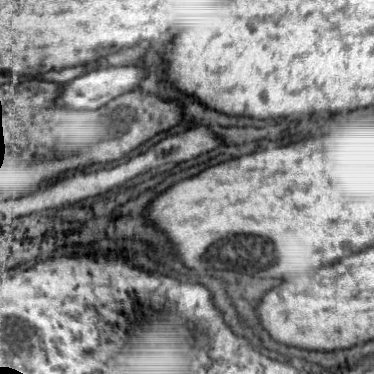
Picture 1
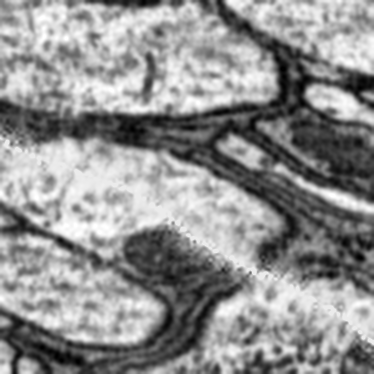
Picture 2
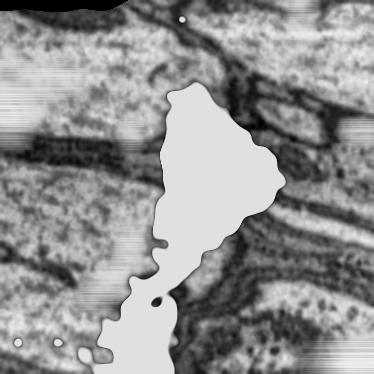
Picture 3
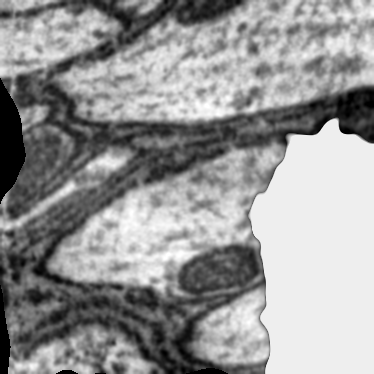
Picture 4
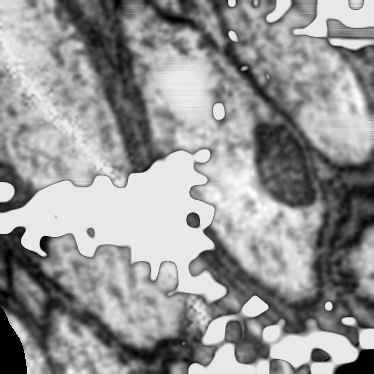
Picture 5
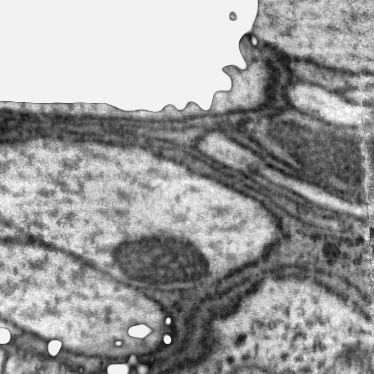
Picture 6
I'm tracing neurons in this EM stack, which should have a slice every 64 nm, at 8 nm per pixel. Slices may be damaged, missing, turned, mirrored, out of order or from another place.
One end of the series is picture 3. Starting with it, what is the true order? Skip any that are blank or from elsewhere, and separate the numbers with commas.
3, 1, 2, 6, 5, 4

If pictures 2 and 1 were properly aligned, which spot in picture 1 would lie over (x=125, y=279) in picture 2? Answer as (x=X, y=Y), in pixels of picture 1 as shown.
(x=280, y=283)

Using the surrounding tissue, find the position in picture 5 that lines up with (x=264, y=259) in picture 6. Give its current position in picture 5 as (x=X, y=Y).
(x=306, y=259)

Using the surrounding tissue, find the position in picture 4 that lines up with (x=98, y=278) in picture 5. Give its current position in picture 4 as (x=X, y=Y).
(x=163, y=57)

